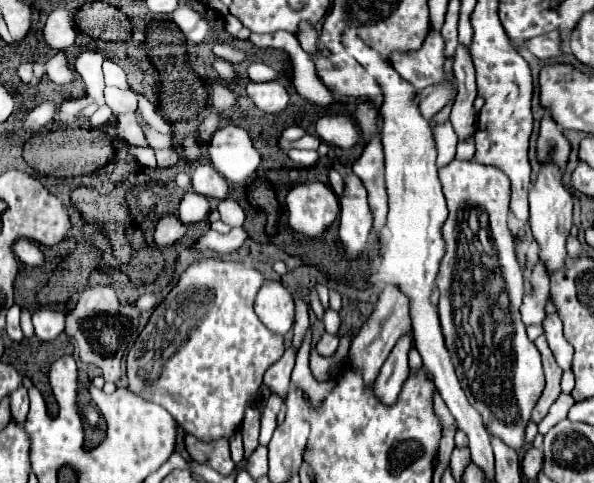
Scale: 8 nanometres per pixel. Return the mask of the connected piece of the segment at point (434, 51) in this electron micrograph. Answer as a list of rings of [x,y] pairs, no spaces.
[[[430,29],[424,37],[424,43],[416,51],[396,51],[392,55],[392,65],[400,75],[410,81],[414,87],[424,89],[448,79],[450,73],[442,71],[444,65],[444,41],[438,31]]]

